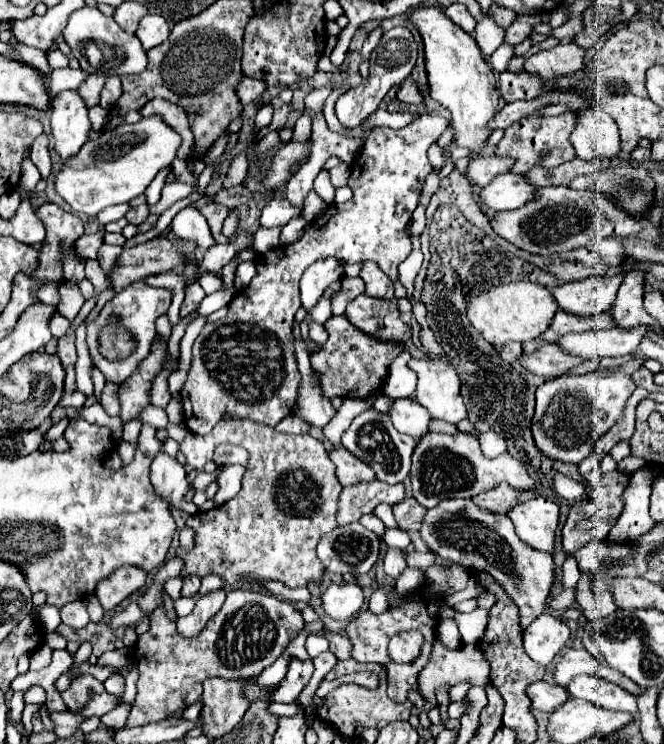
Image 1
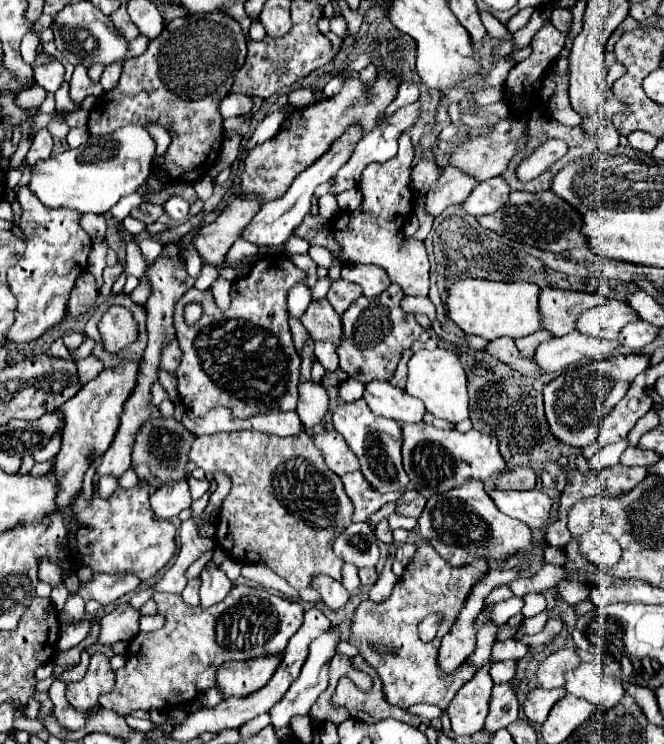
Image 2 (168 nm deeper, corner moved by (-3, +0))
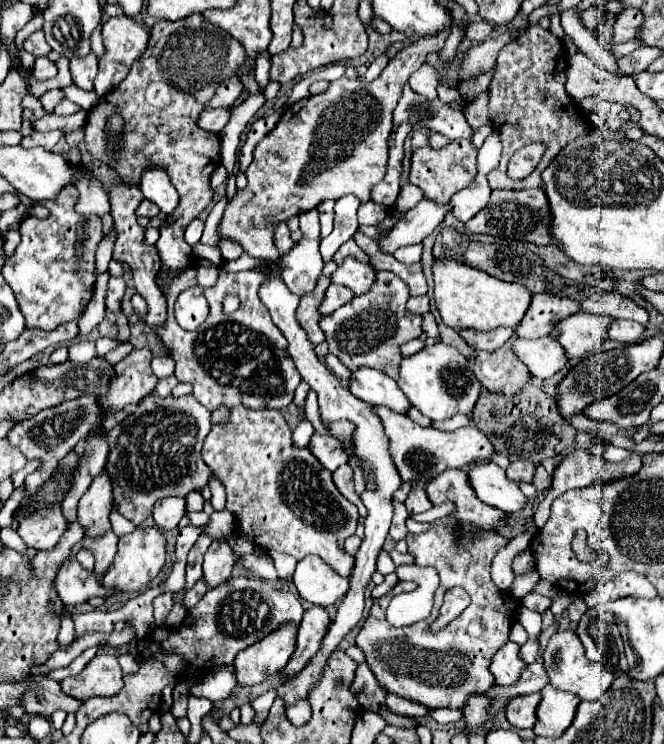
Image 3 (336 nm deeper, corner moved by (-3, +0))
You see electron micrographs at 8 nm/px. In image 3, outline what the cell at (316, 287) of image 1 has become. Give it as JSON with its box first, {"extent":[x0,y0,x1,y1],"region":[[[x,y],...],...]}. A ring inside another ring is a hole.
{"extent":[320,195,360,263],"region":[[[354,195],[340,197],[336,201],[333,231],[328,237],[324,237],[320,241],[320,255],[322,255],[324,263],[328,263],[334,257],[334,253],[338,251],[338,247],[344,245],[356,233],[356,229],[358,229],[356,211],[358,211],[358,207],[360,207],[360,199]]]}

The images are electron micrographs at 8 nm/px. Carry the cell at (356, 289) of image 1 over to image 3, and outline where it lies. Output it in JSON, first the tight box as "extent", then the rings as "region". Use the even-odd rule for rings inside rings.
{"extent":[320,283,354,315],"region":[[[332,283],[332,285],[328,287],[328,291],[326,291],[326,297],[324,297],[322,305],[320,305],[320,313],[322,313],[322,315],[330,315],[330,313],[336,311],[338,307],[350,303],[350,299],[354,299],[354,291],[346,289],[346,287],[342,287],[342,285]]]}

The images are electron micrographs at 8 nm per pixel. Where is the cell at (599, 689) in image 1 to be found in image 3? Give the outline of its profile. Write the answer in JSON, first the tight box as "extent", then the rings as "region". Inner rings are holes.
{"extent":[542,631,614,701],"region":[[[558,631],[556,635],[552,635],[544,649],[542,659],[544,659],[544,667],[548,671],[550,683],[562,691],[570,691],[570,693],[578,695],[584,701],[600,699],[614,681],[614,675],[610,671],[606,671],[602,663],[594,663],[594,661],[586,659],[582,641],[572,631]]]}

